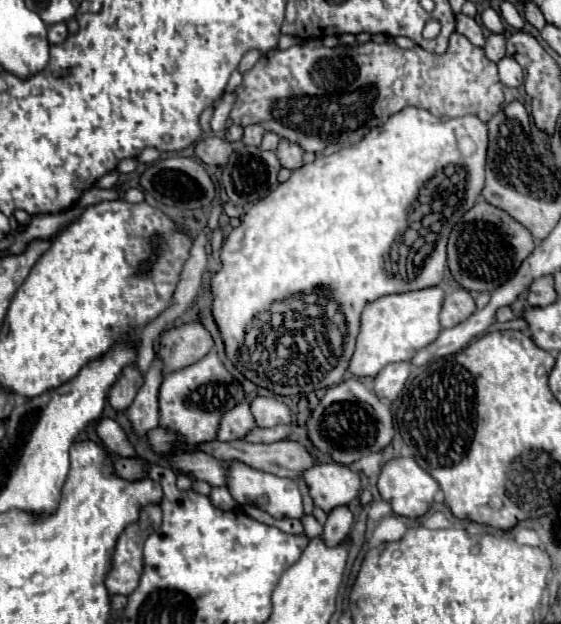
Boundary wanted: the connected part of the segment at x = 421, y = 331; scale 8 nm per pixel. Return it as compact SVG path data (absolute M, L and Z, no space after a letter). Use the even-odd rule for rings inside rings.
M441 287L387 295L369 303L361 315L361 331L357 335L355 353L349 361L347 371L355 377L375 377L385 365L411 359L419 349L433 343L441 333L439 325L441 303L443 303Z

